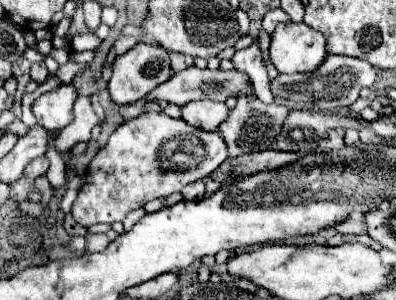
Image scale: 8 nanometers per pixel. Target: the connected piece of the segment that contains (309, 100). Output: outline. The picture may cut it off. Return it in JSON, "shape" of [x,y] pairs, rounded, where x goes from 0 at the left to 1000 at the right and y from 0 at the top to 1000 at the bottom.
{"shape":[[[831,180],[821,193],[821,207],[790,240],[705,247],[684,273],[684,300],[694,320],[730,327],[750,347],[795,347],[811,373],[841,373],[841,367],[876,360],[881,347],[891,347],[907,327],[912,293],[932,293],[932,287],[942,287],[942,273],[947,273],[947,227],[937,213],[927,213],[922,200]]]}

